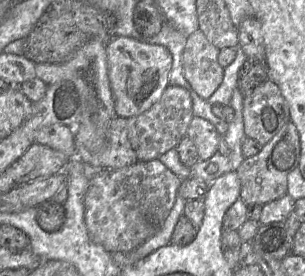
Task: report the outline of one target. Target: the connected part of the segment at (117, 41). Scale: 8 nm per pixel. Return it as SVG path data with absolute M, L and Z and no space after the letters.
M114 36L107 42L106 54L117 117L136 117L160 99L169 85L169 72L172 66L172 55L166 47L131 37Z

